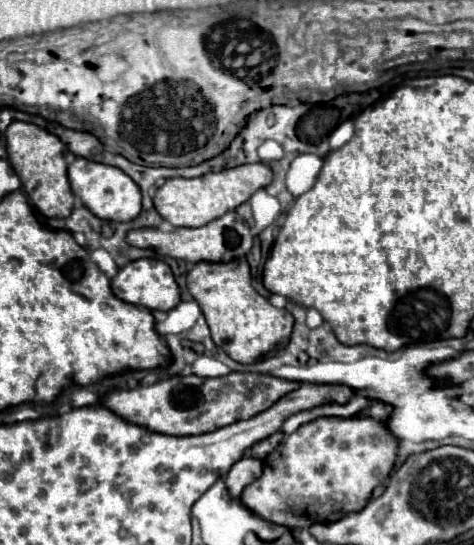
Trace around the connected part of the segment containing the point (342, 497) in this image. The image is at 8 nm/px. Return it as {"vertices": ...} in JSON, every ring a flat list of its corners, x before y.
{"vertices":[[375,400,371,404,371,416,351,420,319,418,303,424,297,432,285,436,263,460,263,476,243,490,243,504,259,518,291,528,309,528,313,522,333,522,349,512,361,510,373,488,389,476,395,464,397,440,383,424,389,412,391,406]]}

